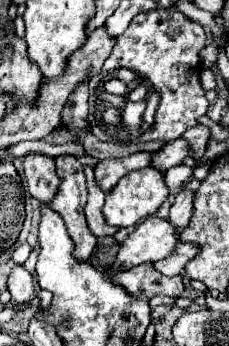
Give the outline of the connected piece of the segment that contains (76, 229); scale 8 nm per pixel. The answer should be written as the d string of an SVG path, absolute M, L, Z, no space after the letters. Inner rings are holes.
M60 155L54 161L60 177L60 193L56 193L56 197L50 201L52 211L56 211L64 219L66 229L76 245L74 255L82 261L90 261L90 255L98 241L90 233L84 219L88 189L86 189L86 177L84 177L82 165L72 155Z

